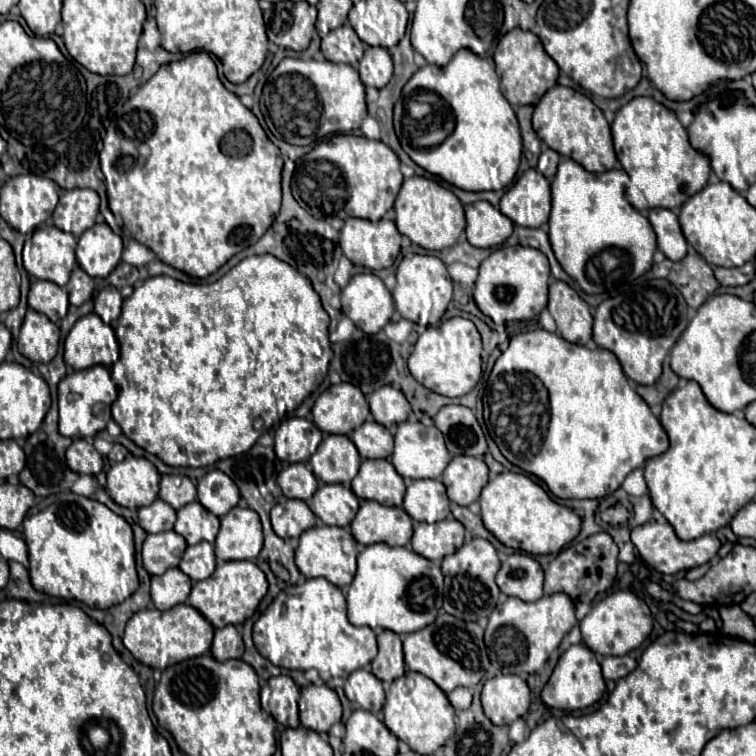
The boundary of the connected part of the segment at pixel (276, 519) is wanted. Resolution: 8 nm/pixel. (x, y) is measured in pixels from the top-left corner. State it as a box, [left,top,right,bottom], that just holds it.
[272,499,318,539]

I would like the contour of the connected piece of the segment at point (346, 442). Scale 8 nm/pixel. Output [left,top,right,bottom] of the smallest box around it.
[308,435,362,485]

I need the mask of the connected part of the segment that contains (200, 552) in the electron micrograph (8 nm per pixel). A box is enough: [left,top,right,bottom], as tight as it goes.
[180,541,216,581]

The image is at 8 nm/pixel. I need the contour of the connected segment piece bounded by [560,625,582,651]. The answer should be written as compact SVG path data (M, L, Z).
M575 625L563 638L560 648L565 651L573 644L582 642L582 634L579 625Z

